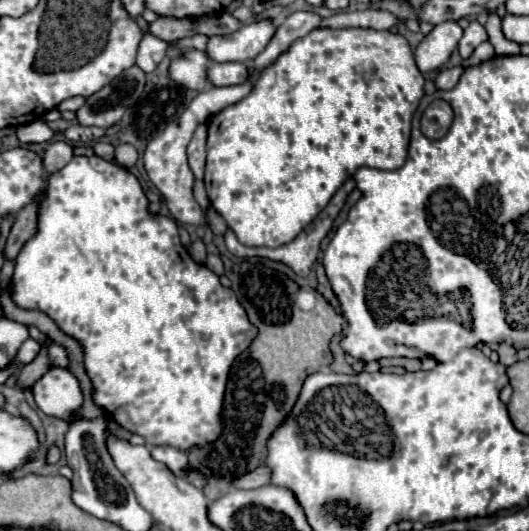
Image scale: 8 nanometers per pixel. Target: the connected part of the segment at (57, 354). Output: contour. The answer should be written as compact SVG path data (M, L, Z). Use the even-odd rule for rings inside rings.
M54 343L54 345L48 349L48 355L50 355L52 365L56 365L56 367L68 367L68 365L70 365L68 351L66 351L62 345L58 345L58 343Z

